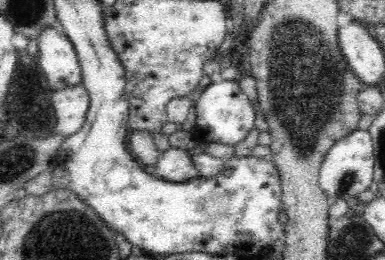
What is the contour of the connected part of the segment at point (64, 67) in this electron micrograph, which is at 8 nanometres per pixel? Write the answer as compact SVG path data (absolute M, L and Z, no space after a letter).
M49 27L42 31L37 55L38 64L44 69L52 89L62 90L81 82L78 55L70 39L58 28Z

